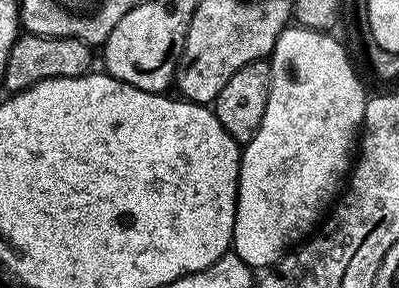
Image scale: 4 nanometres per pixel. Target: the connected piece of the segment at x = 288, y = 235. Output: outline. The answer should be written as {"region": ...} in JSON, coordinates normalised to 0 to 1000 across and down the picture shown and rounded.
{"region":[[[739,83],[712,104],[677,194],[674,361],[654,444],[644,444],[644,472],[634,472],[634,486],[604,521],[599,677],[579,823],[584,875],[634,931],[677,931],[712,882],[752,851],[852,684],[882,587],[885,524],[910,448],[925,326],[910,316],[910,285],[890,260],[890,229],[867,167],[840,125],[830,111],[769,104]]]}

